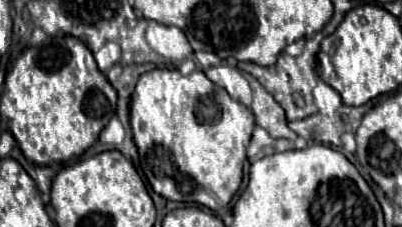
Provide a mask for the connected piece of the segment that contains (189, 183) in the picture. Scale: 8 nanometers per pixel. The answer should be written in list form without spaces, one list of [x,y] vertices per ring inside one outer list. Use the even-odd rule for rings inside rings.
[[[150,70],[144,72],[134,88],[130,106],[132,140],[138,148],[140,168],[152,190],[166,200],[186,202],[218,210],[226,206],[238,192],[244,178],[246,148],[254,130],[254,114],[242,102],[216,86],[202,70],[182,76],[178,70]]]

